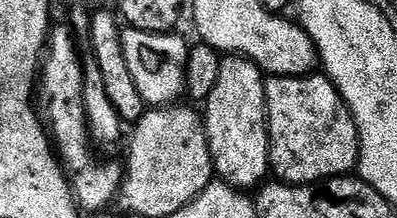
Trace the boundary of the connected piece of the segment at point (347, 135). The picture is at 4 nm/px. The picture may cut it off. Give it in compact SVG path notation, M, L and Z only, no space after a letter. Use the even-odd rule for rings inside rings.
M325 74L270 76L266 80L266 127L270 129L270 166L283 184L321 184L358 167L358 127Z

